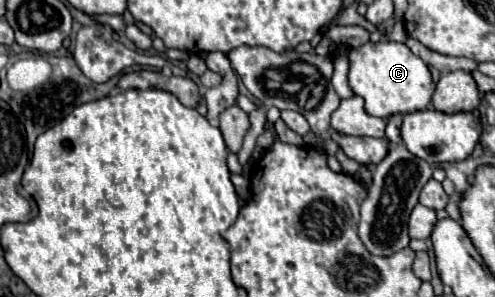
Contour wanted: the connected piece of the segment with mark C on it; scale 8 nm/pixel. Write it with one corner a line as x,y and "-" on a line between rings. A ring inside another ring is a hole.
378,41
364,43
348,53
348,85
350,89
364,99
364,111
374,117
388,119
394,113
412,113
426,109
434,95
432,75
426,63
416,57
404,43
396,41

